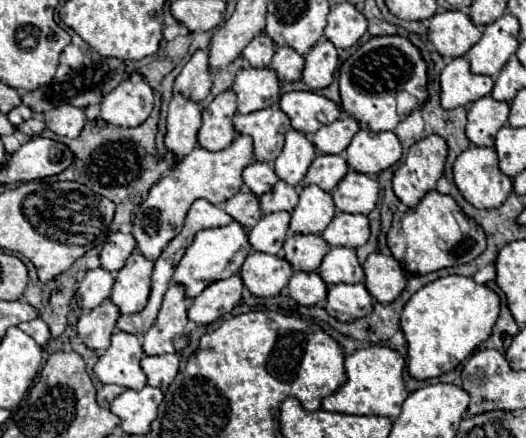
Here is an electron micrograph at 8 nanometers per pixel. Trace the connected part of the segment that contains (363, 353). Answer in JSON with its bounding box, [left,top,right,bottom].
[323,345,409,421]

